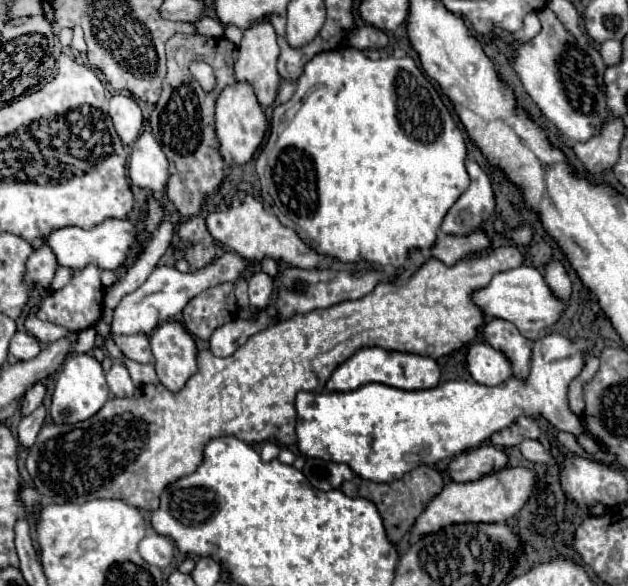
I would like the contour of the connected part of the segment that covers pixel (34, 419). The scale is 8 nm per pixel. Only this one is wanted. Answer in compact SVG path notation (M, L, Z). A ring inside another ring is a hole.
M41 405L41 407L37 407L31 415L25 415L25 417L21 419L21 423L19 423L19 441L21 441L27 449L35 443L35 437L37 437L39 429L41 429L41 425L43 425L43 421L45 421L45 413L47 413L47 409Z

